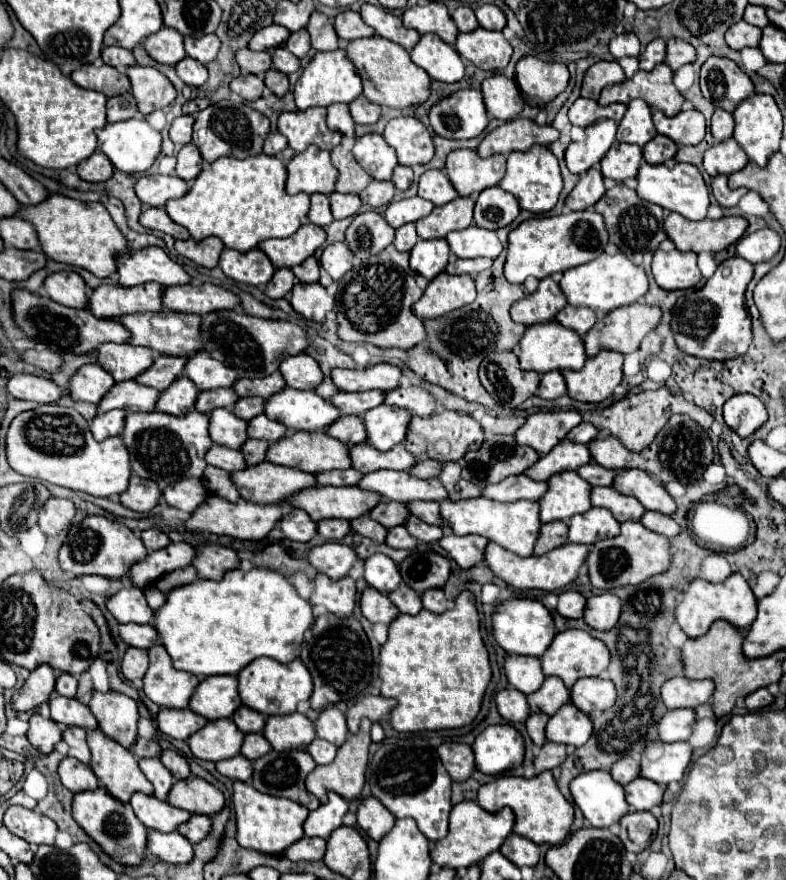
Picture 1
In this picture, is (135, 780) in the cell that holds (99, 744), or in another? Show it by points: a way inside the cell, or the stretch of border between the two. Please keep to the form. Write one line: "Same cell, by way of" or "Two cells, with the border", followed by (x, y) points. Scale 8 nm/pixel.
Same cell, by way of (122, 760)

